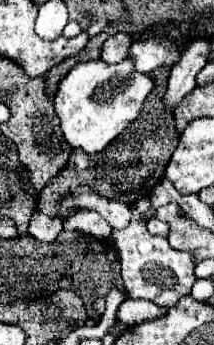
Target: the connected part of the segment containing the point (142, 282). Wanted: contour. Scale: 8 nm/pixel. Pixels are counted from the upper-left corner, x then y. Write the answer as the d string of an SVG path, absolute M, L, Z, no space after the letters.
M142 200L142 204L136 204L132 208L132 220L130 220L128 228L112 230L114 244L120 250L122 280L124 280L124 286L126 286L130 298L142 298L142 300L150 300L158 306L172 308L182 296L190 294L192 284L196 282L196 276L194 276L196 258L190 252L174 250L166 238L152 236L146 230L146 222L140 218L142 214L150 214L150 218L154 216L154 210L150 208L148 200Z

